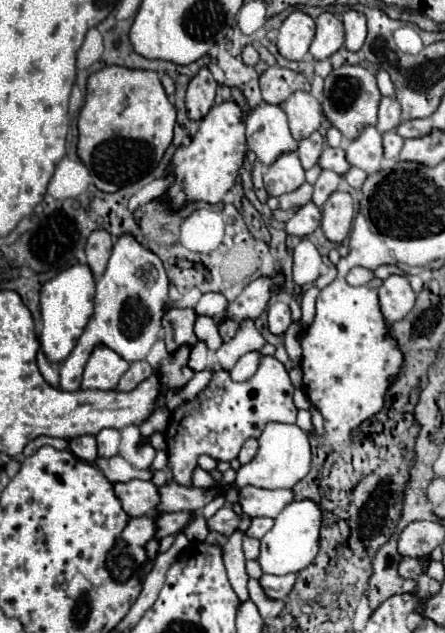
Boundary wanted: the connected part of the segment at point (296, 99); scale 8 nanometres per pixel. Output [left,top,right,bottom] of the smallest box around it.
[282,90,322,140]

